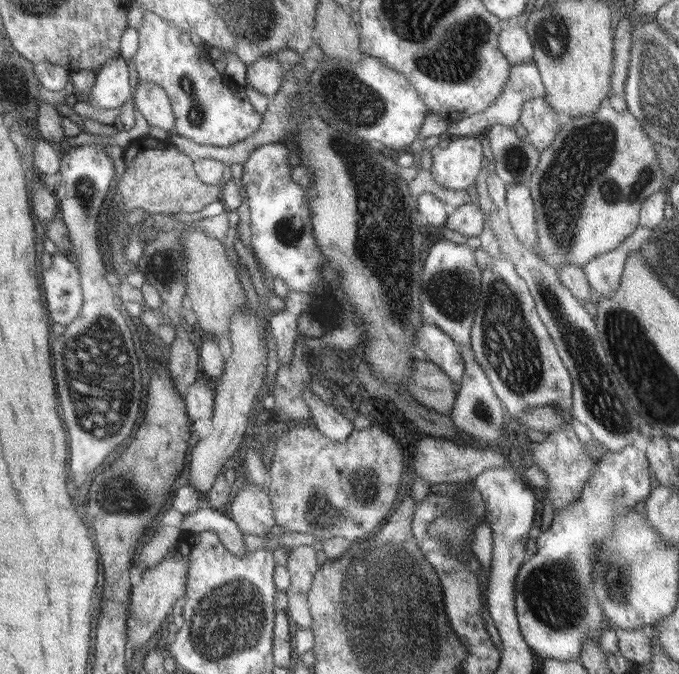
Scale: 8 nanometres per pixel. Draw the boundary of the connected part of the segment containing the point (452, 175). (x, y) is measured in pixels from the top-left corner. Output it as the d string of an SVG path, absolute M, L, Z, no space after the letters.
M456 137L446 148L432 148L430 172L436 184L448 190L476 185L482 168L482 148L480 138L476 137Z

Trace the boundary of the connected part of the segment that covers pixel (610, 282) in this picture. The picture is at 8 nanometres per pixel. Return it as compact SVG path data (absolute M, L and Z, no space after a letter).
M639 223L638 228L625 238L618 248L610 253L599 254L587 262L583 271L587 276L588 286L594 288L600 296L614 294L619 287L627 256L633 250L638 250L646 241L659 235L656 230L644 228Z

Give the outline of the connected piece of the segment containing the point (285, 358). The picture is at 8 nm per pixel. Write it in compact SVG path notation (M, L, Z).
M282 309L275 312L270 318L272 336L276 340L277 362L282 366L290 366L294 358L295 339L299 335L296 330L296 316Z

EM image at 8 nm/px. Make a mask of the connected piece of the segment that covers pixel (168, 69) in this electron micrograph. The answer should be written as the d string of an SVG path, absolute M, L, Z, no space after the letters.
M138 3L138 6L143 10L143 21L136 28L139 32L139 49L132 61L136 72L138 72L139 80L153 82L161 86L169 95L177 117L174 134L184 136L192 142L202 144L202 146L230 148L230 146L245 141L246 138L256 133L261 126L262 114L258 114L254 110L253 103L249 101L247 94L244 94L245 86L234 86L234 84L226 82L224 76L208 60L208 52L204 52L200 48L200 44L196 46L186 31L168 19L162 18L161 15L157 15L154 11L144 8L142 4Z

